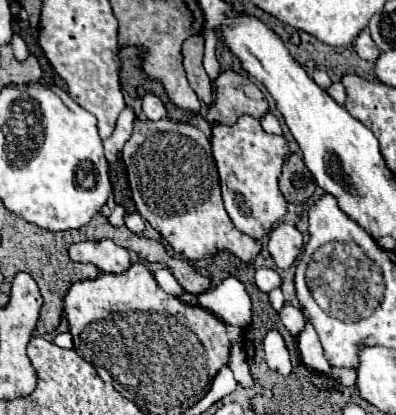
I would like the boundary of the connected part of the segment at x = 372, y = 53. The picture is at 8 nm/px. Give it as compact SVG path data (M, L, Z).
M365 29L365 31L361 31L361 33L357 35L357 39L355 39L353 47L355 47L355 51L357 51L357 55L359 55L361 59L375 61L375 59L379 57L379 49L377 49L377 45L373 43L371 35L367 33L367 29Z

